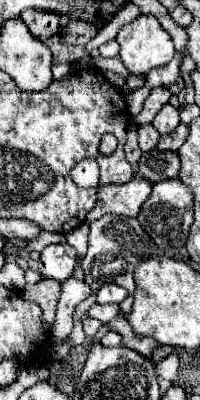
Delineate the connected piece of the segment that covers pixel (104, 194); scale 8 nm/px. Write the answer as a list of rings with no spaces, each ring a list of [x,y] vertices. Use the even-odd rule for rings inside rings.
[[[132,177],[124,185],[102,185],[98,187],[98,199],[86,221],[96,221],[106,213],[136,217],[142,203],[150,195],[150,183],[144,177]]]

